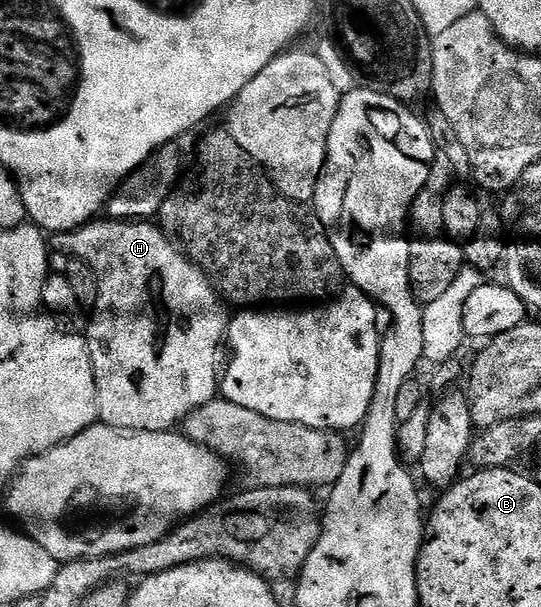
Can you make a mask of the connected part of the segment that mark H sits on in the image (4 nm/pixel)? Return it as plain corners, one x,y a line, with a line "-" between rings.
112,218
94,219
80,228
72,228
69,232
59,232
52,237
52,251
62,252
72,258
87,261
99,278
99,302
92,309
93,321
89,324
87,339
91,350
91,362
97,387
97,415
100,423
122,428
128,432
167,432
176,429
191,412
219,396
219,364
217,368
217,351
226,339
230,313
225,313
226,305
219,299
219,293
212,280
185,255
184,251
164,231
153,222
126,222

